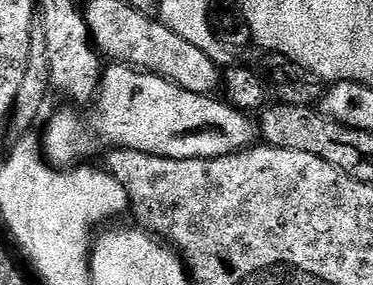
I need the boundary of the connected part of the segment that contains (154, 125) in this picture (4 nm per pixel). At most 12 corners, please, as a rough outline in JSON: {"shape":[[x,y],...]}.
{"shape":[[109,66],[89,113],[42,136],[51,164],[109,147],[166,159],[230,155],[257,122],[227,100]]}

